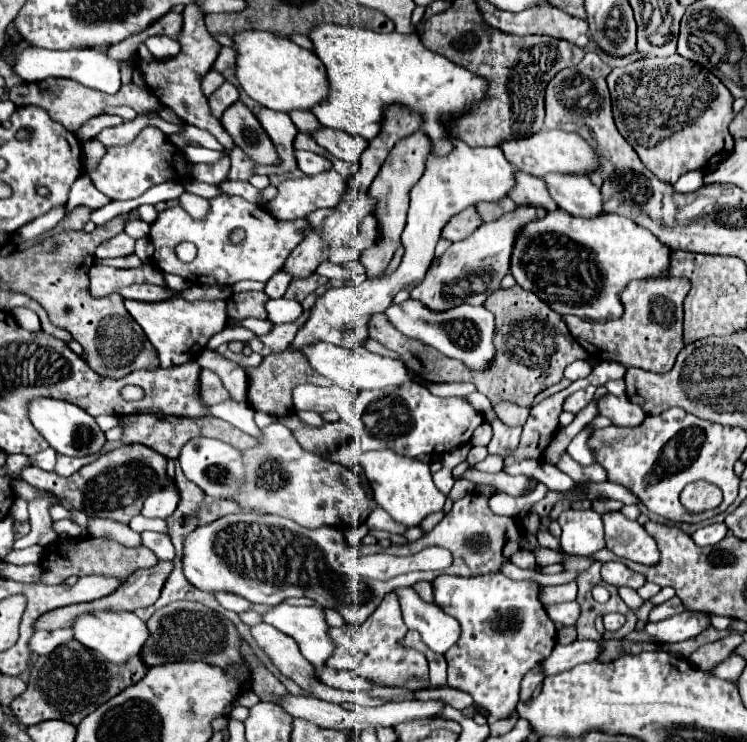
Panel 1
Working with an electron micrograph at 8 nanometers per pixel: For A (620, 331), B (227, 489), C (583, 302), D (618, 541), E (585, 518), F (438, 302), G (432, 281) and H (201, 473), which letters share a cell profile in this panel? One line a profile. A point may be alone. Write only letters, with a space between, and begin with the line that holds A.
A
B H
C
D
E
F G

